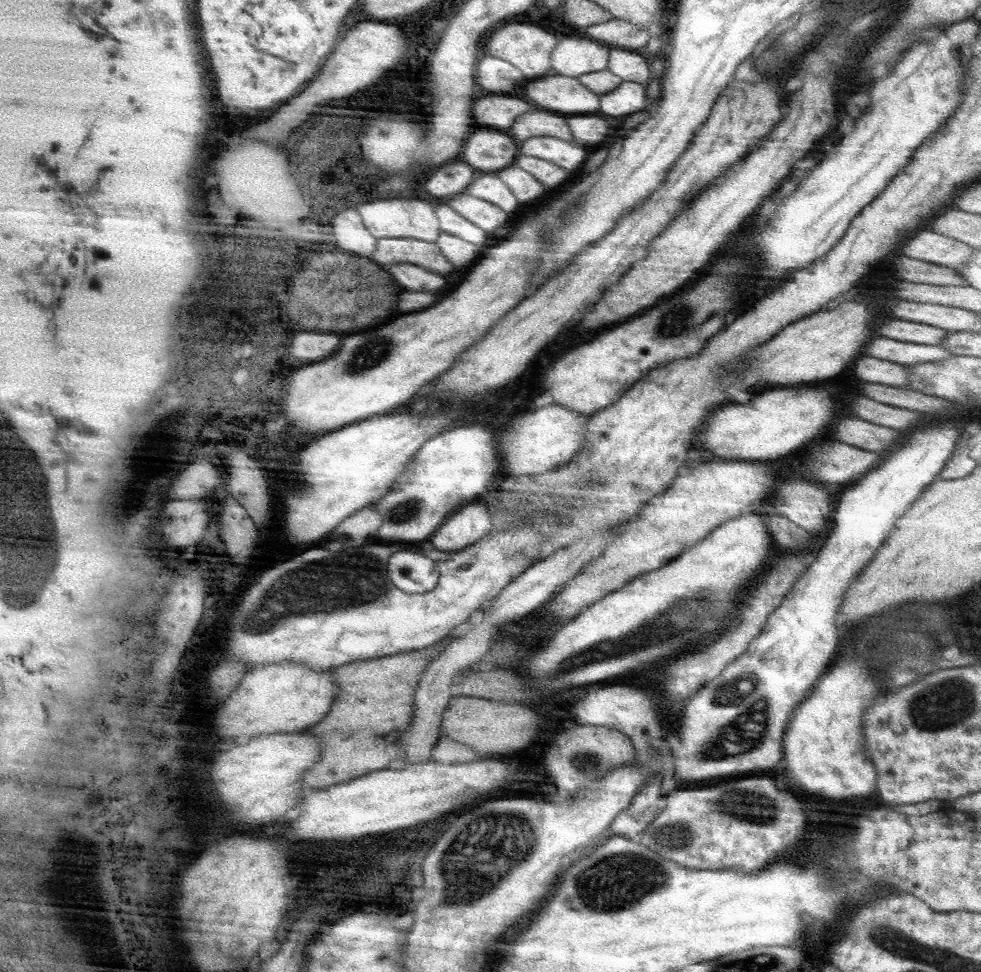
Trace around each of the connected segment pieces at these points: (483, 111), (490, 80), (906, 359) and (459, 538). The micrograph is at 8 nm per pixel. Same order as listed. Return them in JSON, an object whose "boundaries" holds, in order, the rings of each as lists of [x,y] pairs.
{"boundaries":[[[[487,96],[477,102],[474,116],[481,126],[491,130],[510,130],[517,116],[529,110],[533,110],[533,104],[521,98]]],[[[489,54],[479,62],[477,78],[478,84],[491,92],[513,92],[527,80],[517,66]]],[[[875,335],[872,340],[862,348],[862,354],[869,355],[879,360],[890,360],[897,364],[923,364],[923,362],[935,362],[949,358],[949,350],[943,350],[941,346],[925,346],[925,344],[913,344],[891,340],[883,336]]],[[[479,500],[447,517],[430,542],[437,550],[459,551],[487,538],[493,531],[492,512]]]]}

